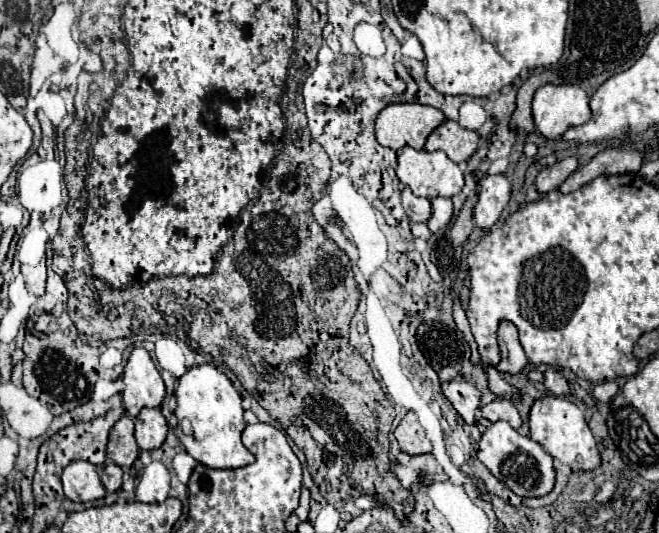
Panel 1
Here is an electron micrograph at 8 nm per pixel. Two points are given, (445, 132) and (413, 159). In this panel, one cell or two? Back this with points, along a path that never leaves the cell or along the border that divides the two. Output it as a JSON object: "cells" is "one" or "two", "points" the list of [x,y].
{"cells":"two","points":[[424,149],[428,150],[429,152],[436,152],[437,150],[442,150],[453,162],[455,162],[455,164],[461,165]]}

